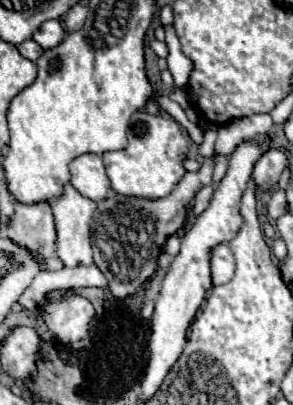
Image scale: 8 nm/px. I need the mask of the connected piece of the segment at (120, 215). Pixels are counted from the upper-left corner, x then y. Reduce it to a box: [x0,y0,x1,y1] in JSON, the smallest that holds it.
[91,159,213,299]

